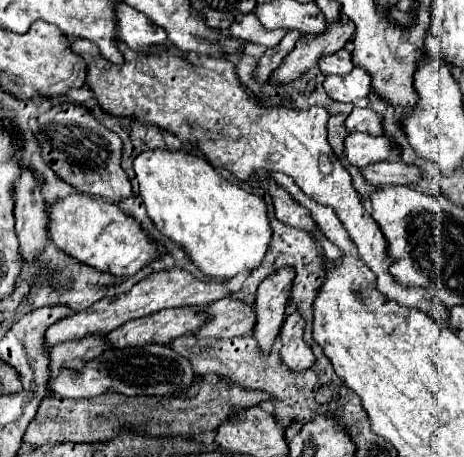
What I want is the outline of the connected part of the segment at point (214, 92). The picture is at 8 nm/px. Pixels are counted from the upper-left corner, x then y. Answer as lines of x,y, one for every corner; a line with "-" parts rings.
72,41
72,49
84,57
84,61
88,63
88,89
92,89
96,93
96,99
102,107
104,113
116,115
116,117
132,117
140,123
146,125
158,125
164,131
176,135
182,141
192,143
196,149
200,149
212,165
228,169
236,179
250,183
250,185
258,185
264,191
268,191
272,195
274,201
274,215
278,221
296,227
300,231
310,233
322,247
322,253
326,257
328,263
336,263
338,259
342,259
342,251
330,243
316,227
314,219
310,217
308,209
304,209
300,203
296,203
290,193
286,189
282,189
270,175
270,171
284,171
286,175
290,175
300,189
310,195
314,201
322,203
322,205
330,205
336,215
340,219
344,219
348,223
349,234
354,240
356,246
359,247
360,257
363,261
371,266
371,270
378,277
378,291
388,297
394,299
396,303
410,307
410,309
418,309
428,313
432,319
436,319
436,323
444,323
448,325
448,307
444,303
440,303
434,295
434,291
426,291
420,287
404,287
398,281
394,281
394,277
390,275
388,267
392,263
390,255
388,255
388,241
382,235
378,223
370,217
370,213
364,211
362,203
360,203
360,195
358,191
352,187
352,179
350,173
342,167
342,163
338,161
338,157
334,157
332,147
328,145
326,139
326,121
328,121
328,111
324,111
324,107
308,107
308,109
290,109
290,107
268,107
260,97
250,95
242,89
242,83
236,75
236,65
234,61
230,61
228,57
206,57
206,55
196,55
190,53
188,59
180,57
180,51
176,51
176,47
168,47
168,51
164,51
164,55
156,55
156,59
144,59
144,55
136,55
134,51
128,51
128,47
124,47
124,43
120,43
120,47
124,49
124,65
114,65
108,59
100,57
100,49
90,43
90,41

